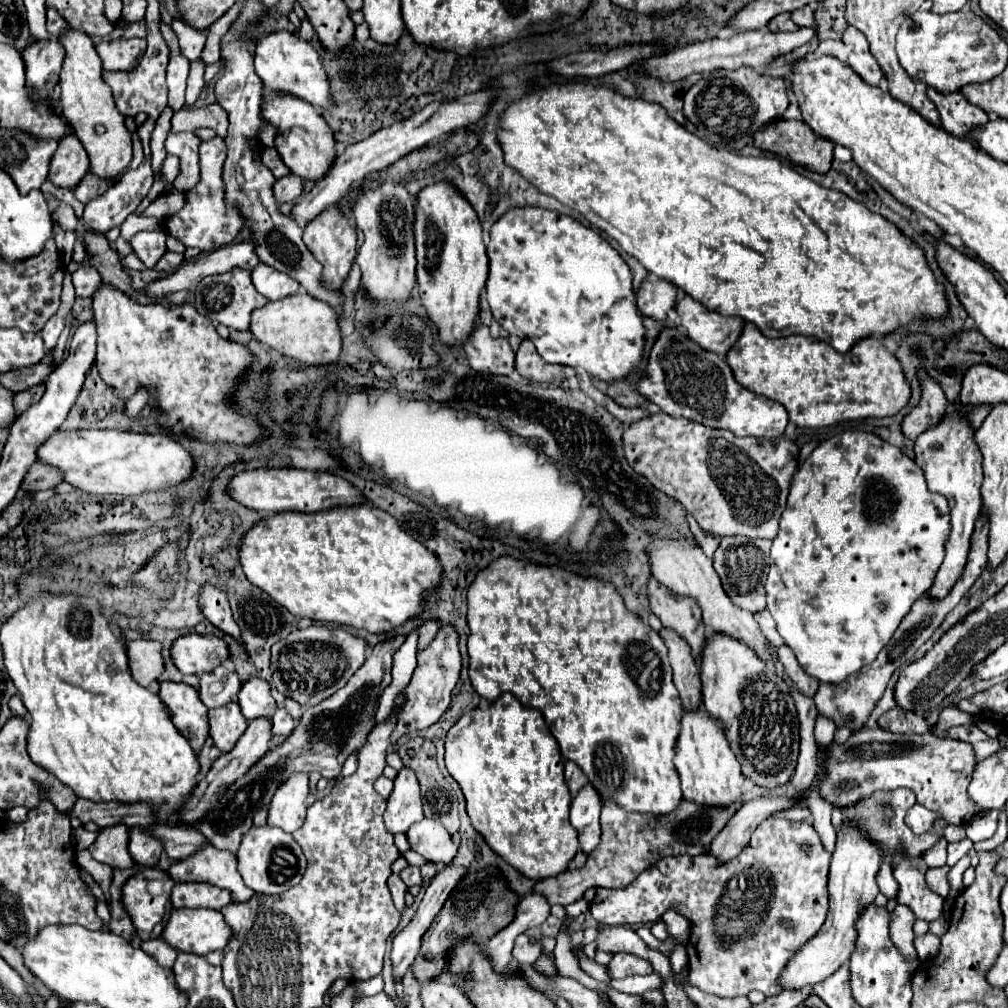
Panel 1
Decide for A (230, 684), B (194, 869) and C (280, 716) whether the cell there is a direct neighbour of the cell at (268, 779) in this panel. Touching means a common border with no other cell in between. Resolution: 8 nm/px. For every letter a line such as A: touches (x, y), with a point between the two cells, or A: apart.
A: apart
B: touches (221, 849)
C: touches (293, 728)

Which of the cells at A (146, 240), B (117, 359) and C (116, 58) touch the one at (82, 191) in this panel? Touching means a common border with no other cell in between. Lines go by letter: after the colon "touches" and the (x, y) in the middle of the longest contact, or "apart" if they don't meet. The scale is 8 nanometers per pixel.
A: apart
B: apart
C: apart

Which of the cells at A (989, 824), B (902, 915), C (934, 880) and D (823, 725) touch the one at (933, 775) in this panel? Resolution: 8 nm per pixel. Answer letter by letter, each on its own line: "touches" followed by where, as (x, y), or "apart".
A: touches (970, 818)
B: apart
C: apart
D: touches (826, 746)

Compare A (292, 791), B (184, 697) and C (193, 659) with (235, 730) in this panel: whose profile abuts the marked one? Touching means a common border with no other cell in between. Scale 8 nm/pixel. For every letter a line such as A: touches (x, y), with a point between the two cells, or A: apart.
A: apart
B: touches (208, 722)
C: apart

